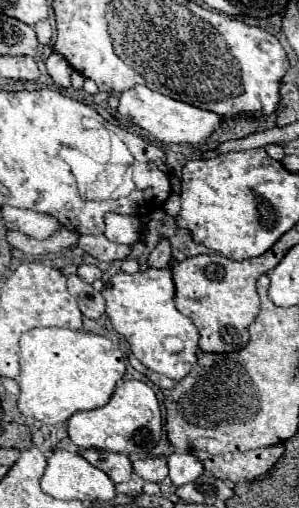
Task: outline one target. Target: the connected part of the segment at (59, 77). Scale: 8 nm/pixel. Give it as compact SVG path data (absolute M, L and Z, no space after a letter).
M52 53L52 55L46 59L46 69L48 69L52 81L54 81L58 87L64 87L64 89L70 87L72 67L68 65L68 61L66 61L62 55Z

